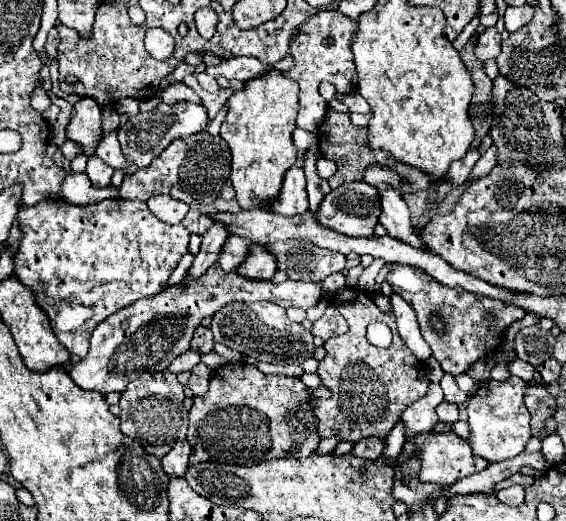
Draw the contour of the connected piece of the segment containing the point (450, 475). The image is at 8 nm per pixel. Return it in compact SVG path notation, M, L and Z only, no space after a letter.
M425 431L425 433L419 433L419 435L407 439L403 445L403 451L399 453L399 457L393 463L403 465L409 457L415 457L421 463L421 473L419 473L421 481L437 483L437 485L453 485L461 477L467 477L467 475L477 473L487 467L485 459L479 459L477 455L473 455L473 451L469 449L469 441L457 437L453 431L447 431L447 433Z

